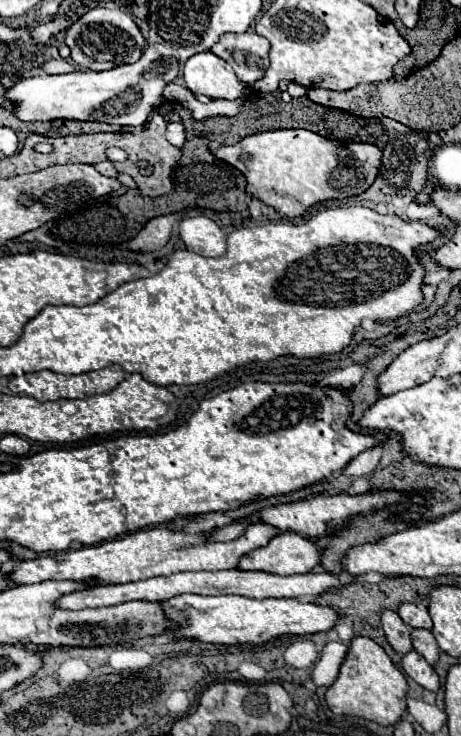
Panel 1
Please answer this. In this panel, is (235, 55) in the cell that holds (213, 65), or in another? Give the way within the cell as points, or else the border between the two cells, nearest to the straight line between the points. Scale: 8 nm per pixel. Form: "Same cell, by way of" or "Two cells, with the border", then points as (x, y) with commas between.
Two cells, with the border (210, 51), (215, 56), (219, 56), (219, 58), (228, 62), (233, 67), (237, 78), (244, 82), (245, 86)

